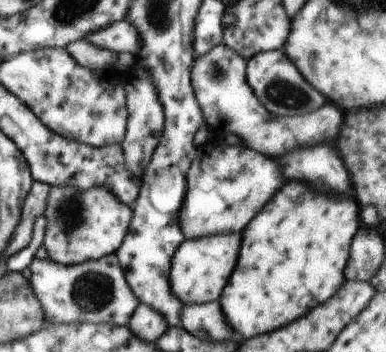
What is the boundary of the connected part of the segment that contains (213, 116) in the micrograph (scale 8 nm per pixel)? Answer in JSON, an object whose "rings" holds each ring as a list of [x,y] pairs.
{"rings":[[[223,42],[194,59],[191,66],[192,90],[202,111],[203,122],[211,130],[224,129],[227,135],[240,136],[252,150],[264,156],[282,156],[292,148],[314,142],[332,142],[338,136],[342,114],[334,106],[324,106],[298,118],[276,120],[276,116],[262,108],[263,104],[247,83],[246,67],[247,59]]]}

